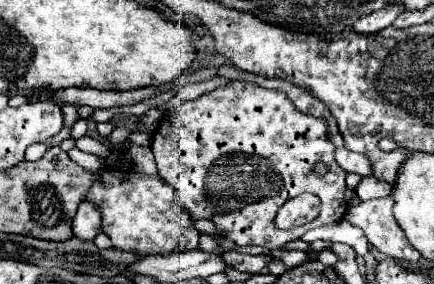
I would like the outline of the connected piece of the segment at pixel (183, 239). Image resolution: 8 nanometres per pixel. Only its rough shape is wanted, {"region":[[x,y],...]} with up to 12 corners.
{"region":[[99,171],[85,199],[117,249],[199,247],[173,187]]}

